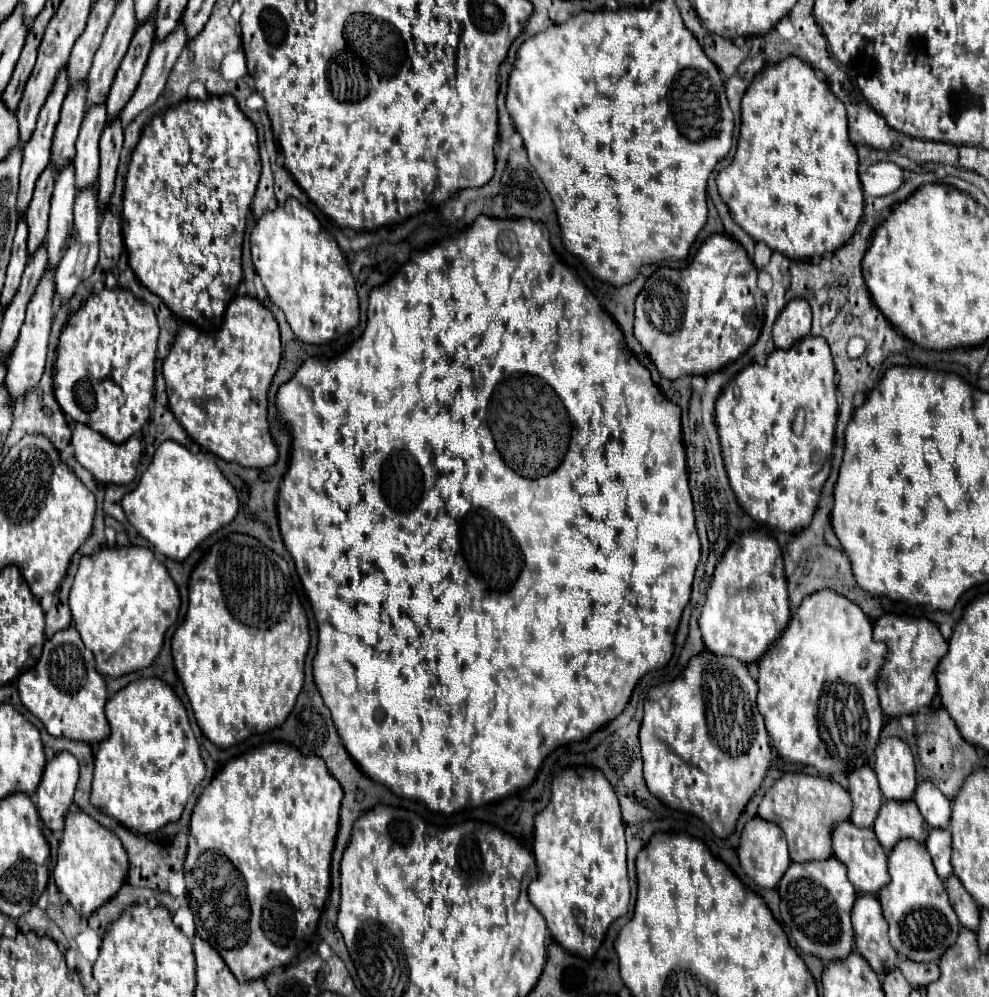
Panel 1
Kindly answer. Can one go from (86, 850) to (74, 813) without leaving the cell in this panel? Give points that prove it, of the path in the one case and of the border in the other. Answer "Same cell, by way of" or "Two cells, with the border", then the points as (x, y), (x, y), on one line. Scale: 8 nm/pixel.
Same cell, by way of (83, 832)

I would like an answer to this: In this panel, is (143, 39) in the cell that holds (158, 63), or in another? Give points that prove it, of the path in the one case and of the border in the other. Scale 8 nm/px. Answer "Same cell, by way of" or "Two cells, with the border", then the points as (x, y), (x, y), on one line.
Two cells, with the border (118, 119), (121, 110), (127, 105), (127, 102), (129, 102), (139, 85), (143, 70), (150, 58), (151, 50), (154, 49), (154, 43)

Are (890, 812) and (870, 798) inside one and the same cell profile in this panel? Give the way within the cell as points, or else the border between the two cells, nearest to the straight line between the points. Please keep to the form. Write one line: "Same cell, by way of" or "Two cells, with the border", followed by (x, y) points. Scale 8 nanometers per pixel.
Two cells, with the border (872, 828), (875, 818), (877, 817), (879, 810), (881, 809), (882, 803), (884, 802), (884, 799)

